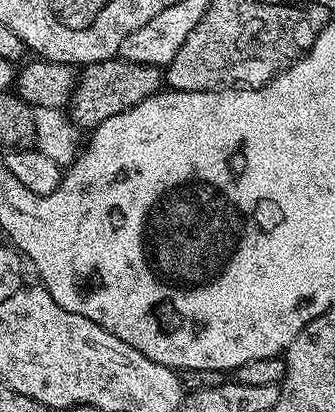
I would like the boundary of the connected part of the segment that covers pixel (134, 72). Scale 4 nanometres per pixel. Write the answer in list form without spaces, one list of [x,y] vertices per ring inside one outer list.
[[[120,58],[100,60],[94,64],[84,65],[77,77],[77,88],[69,100],[67,115],[82,130],[98,128],[107,118],[115,114],[123,114],[123,110],[131,110],[131,106],[139,106],[147,98],[151,98],[163,88],[162,69],[146,64],[127,62]]]

